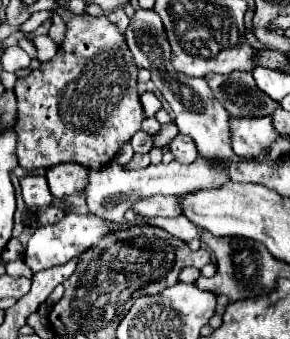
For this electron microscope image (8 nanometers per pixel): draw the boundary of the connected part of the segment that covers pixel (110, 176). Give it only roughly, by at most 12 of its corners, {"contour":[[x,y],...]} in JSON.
{"contour":[[204,158],[90,170],[92,214],[122,222],[138,198],[182,196],[228,182]]}

